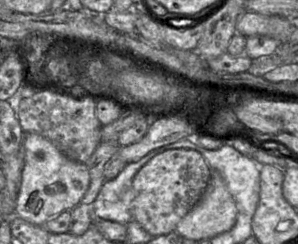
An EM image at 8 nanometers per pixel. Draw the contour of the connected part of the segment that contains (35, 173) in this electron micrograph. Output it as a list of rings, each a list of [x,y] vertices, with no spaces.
[[[24,132],[23,150],[25,163],[16,215],[34,225],[43,226],[48,220],[64,211],[71,211],[81,203],[90,184],[90,174],[85,163],[70,159],[41,135]]]

